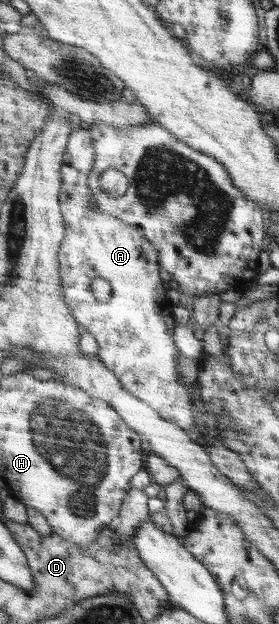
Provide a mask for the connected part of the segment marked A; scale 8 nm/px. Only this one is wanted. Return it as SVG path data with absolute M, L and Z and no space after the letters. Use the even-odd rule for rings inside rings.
M80 128L71 131L70 139L65 146L61 167L62 182L58 195L59 205L66 224L66 235L58 251L59 275L62 278L63 297L71 303L71 311L75 311L75 319L79 319L81 328L85 327L95 337L99 347L97 356L103 364L115 372L125 390L135 394L137 398L150 404L163 419L171 420L183 429L191 429L197 421L193 415L193 395L195 387L181 380L177 357L180 351L173 343L173 315L169 309L167 297L163 297L163 283L159 279L157 251L151 243L133 226L115 217L95 213L93 199L89 193L87 177L93 168L95 147L91 141L91 133ZM95 279L105 279L111 287L111 295L107 303L99 303L91 293L91 285Z

